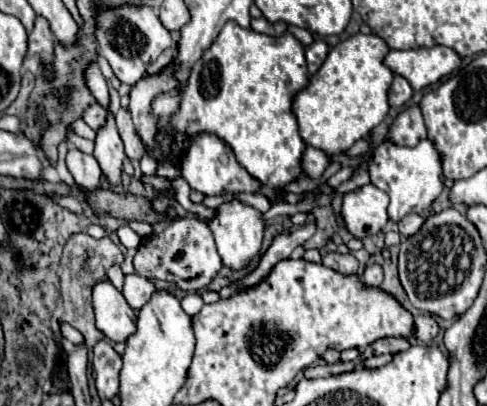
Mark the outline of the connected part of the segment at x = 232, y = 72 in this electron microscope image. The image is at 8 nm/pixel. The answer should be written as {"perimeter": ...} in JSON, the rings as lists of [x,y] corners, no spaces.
{"perimeter":[[[229,20],[209,52],[195,64],[183,88],[181,108],[171,118],[169,130],[175,154],[181,156],[197,132],[217,134],[233,148],[239,164],[263,184],[261,194],[275,200],[281,188],[297,172],[301,174],[299,160],[305,144],[289,106],[293,96],[307,86],[307,80],[305,48],[291,32],[267,36]]]}

